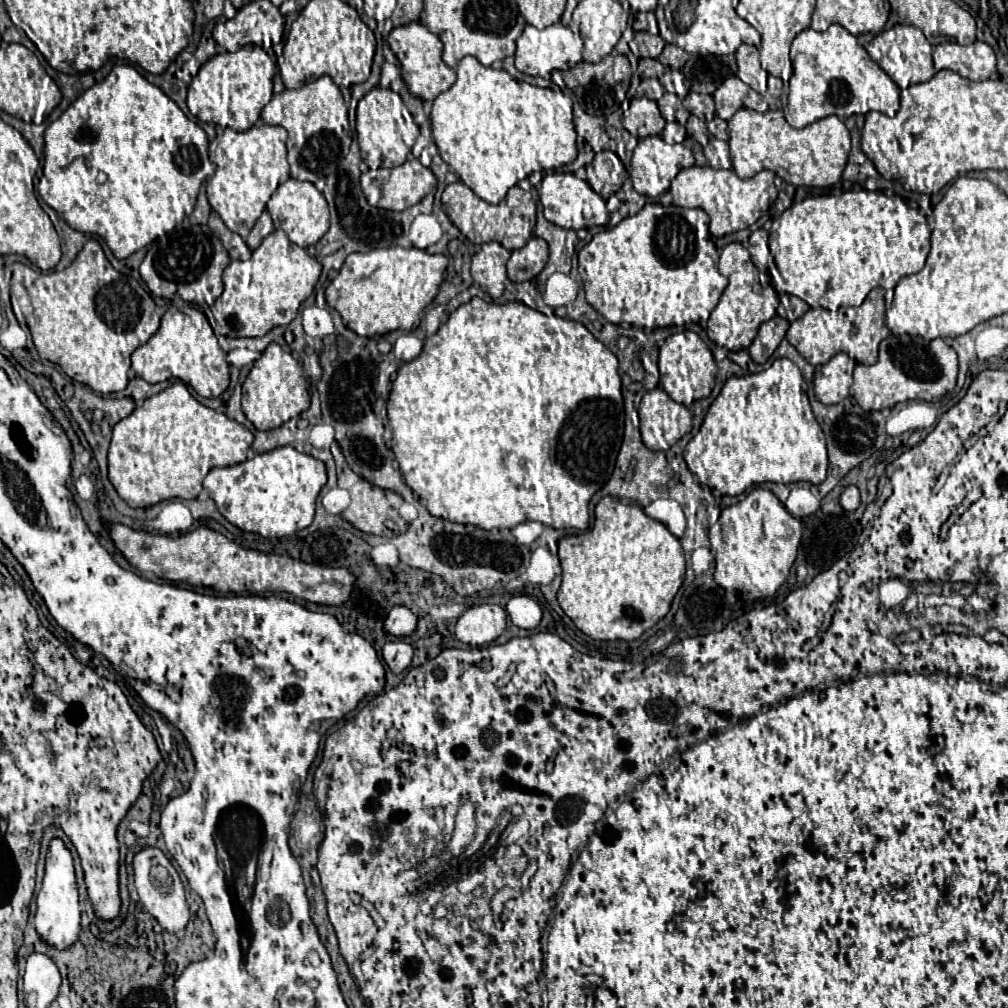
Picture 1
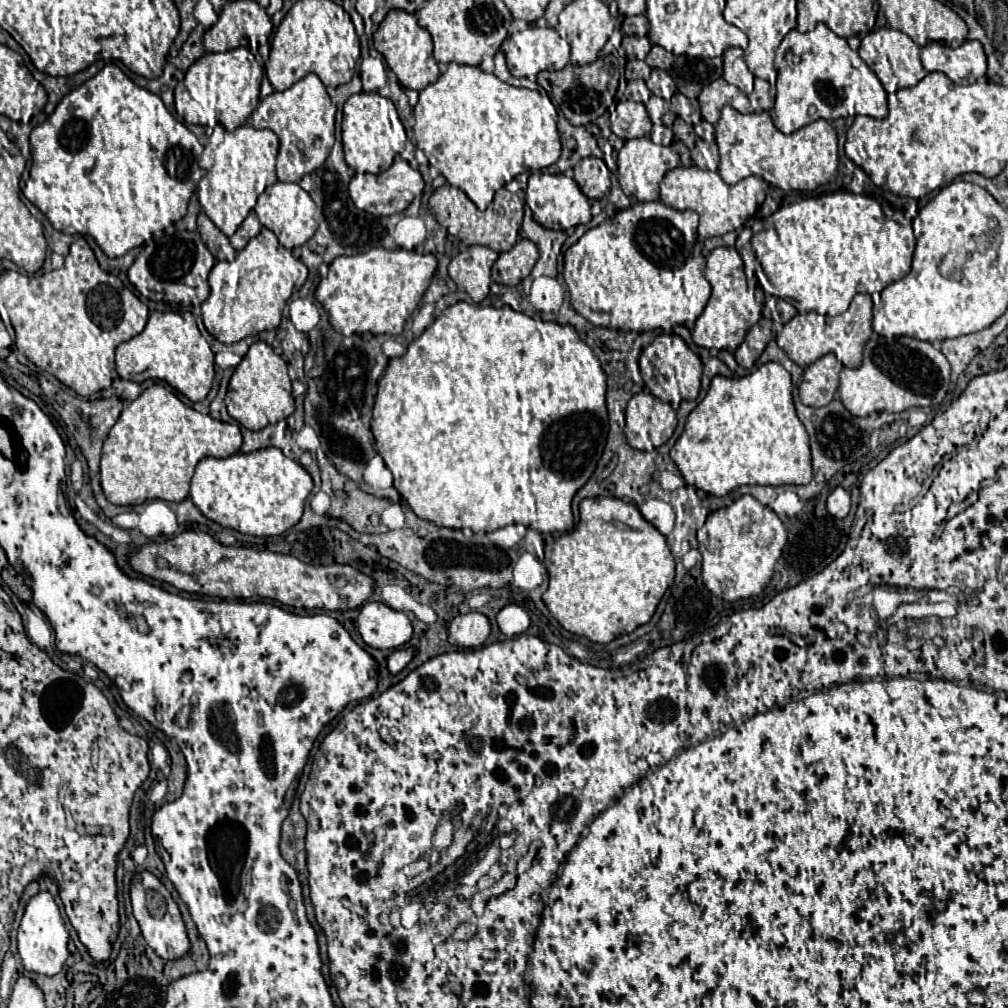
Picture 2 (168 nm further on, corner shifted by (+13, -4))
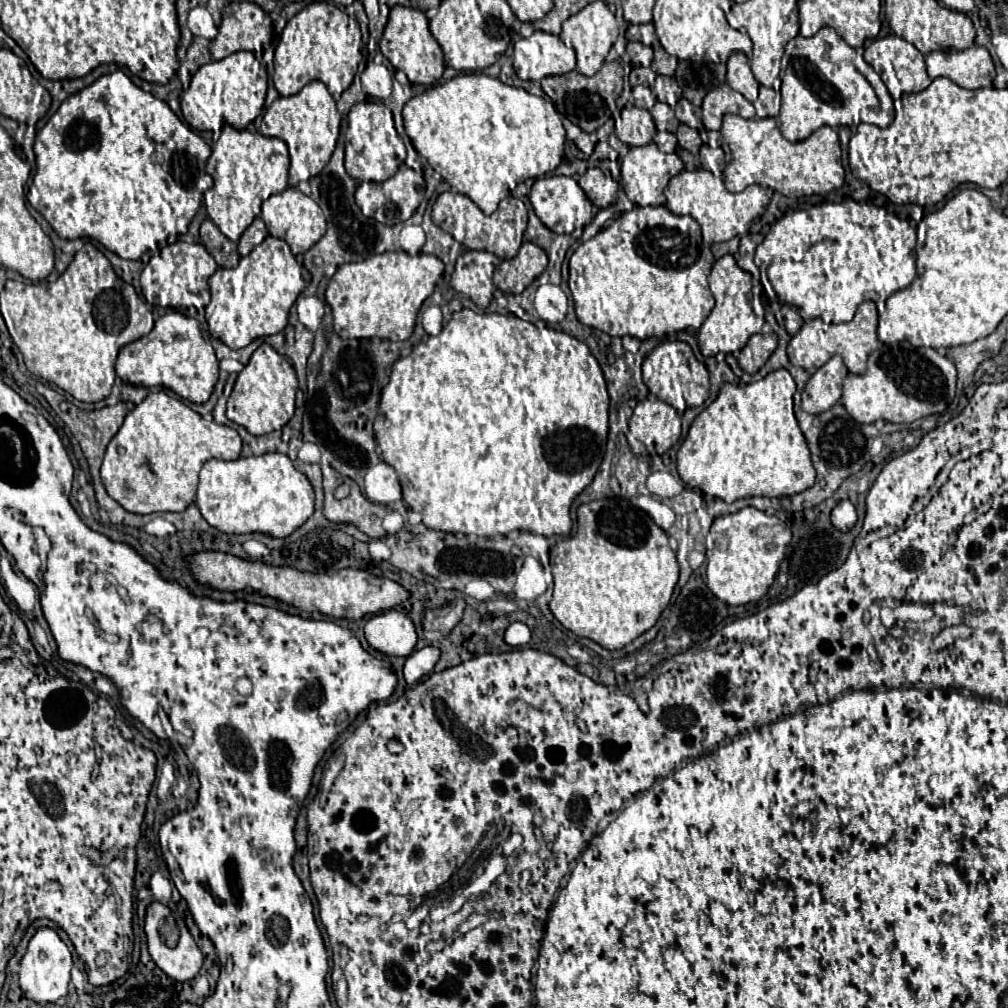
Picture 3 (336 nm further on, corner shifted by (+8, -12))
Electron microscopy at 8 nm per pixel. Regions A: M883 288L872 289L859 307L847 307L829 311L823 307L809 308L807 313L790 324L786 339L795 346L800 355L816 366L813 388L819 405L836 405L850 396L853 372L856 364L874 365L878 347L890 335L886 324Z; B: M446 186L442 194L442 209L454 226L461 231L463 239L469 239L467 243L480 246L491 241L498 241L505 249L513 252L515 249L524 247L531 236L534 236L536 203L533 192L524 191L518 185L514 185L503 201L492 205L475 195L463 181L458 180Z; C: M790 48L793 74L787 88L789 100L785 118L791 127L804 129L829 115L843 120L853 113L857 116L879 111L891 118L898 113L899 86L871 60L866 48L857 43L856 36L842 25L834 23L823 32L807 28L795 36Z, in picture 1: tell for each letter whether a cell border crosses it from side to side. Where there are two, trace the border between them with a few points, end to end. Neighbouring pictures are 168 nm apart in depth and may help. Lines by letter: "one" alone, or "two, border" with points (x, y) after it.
A: two, border (856, 363), (846, 352), (842, 351), (837, 352), (817, 367)
B: one
C: one

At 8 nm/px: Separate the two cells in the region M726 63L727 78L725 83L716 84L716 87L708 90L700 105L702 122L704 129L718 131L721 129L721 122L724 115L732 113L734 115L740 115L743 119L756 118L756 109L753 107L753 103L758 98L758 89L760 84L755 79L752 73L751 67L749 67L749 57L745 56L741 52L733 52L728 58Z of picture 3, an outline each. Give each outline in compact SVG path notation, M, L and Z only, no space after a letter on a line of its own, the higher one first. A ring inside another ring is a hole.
M733 52L728 59L726 82L733 91L741 93L745 99L754 103L758 98L760 84L749 67L749 57L741 52Z
M727 82L717 83L716 87L708 90L699 108L704 129L715 132L721 129L722 119L728 113L740 115L743 119L756 118L753 103L733 91Z

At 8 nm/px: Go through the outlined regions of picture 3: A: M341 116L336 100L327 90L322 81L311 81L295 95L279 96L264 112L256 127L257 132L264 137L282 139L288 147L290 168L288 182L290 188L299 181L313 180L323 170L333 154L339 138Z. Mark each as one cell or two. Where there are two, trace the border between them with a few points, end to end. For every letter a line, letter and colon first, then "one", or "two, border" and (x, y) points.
A: one

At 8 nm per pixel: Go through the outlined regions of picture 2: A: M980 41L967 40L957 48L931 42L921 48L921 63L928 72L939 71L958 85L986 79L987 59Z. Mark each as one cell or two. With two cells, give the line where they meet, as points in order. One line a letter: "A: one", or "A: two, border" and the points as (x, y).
A: one

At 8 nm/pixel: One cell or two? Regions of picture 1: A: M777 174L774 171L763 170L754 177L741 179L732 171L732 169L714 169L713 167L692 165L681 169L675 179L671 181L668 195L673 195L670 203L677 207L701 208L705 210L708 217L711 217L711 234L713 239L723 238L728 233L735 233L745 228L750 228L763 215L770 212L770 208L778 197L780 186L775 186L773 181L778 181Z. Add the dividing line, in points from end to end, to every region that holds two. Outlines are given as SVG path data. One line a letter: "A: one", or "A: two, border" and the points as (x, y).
A: one

